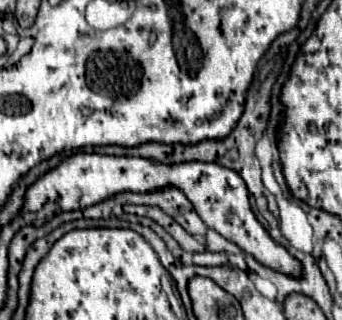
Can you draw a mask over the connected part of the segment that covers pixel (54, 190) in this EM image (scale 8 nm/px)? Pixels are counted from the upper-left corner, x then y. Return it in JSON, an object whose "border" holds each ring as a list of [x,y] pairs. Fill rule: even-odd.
{"border":[[[77,153],[73,157],[67,157],[65,161],[61,161],[57,165],[57,169],[51,169],[49,173],[45,173],[39,181],[35,181],[27,195],[25,195],[25,205],[23,211],[25,213],[39,213],[47,203],[55,203],[57,209],[61,211],[75,211],[91,207],[95,203],[101,203],[117,193],[123,191],[133,191],[133,193],[149,193],[149,191],[159,191],[165,187],[177,187],[181,189],[187,199],[193,203],[195,211],[199,213],[199,217],[205,221],[207,227],[211,227],[213,231],[221,233],[225,239],[233,241],[235,245],[239,245],[245,253],[253,255],[261,265],[275,269],[279,273],[285,275],[293,275],[299,277],[301,275],[301,261],[295,259],[283,245],[279,245],[277,241],[271,239],[271,235],[265,231],[265,227],[255,219],[251,205],[249,205],[249,197],[247,197],[247,187],[245,181],[241,179],[239,173],[235,173],[233,169],[227,169],[219,163],[199,163],[199,161],[189,161],[189,163],[153,163],[151,159],[145,157],[111,157],[111,155],[97,155],[97,153]]]}

